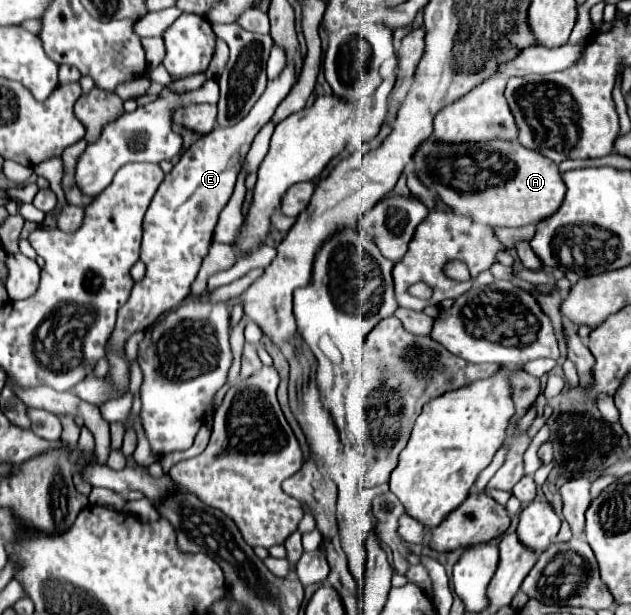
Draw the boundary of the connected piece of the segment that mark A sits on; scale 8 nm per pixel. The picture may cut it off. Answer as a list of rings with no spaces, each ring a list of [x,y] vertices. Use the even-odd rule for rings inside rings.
[[[427,140],[415,154],[415,170],[417,176],[425,182],[429,190],[433,190],[453,212],[471,216],[475,222],[493,226],[493,228],[517,228],[527,224],[539,224],[541,220],[555,214],[565,198],[565,182],[559,174],[557,164],[553,164],[543,154],[535,154],[533,150],[523,148],[519,142],[489,142],[489,144],[457,144],[445,146]]]

